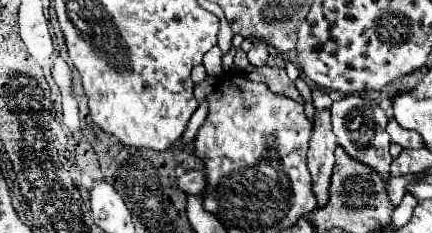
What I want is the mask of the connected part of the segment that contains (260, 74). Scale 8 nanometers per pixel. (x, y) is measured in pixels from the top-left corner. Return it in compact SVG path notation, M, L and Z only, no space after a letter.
M266 65L264 67L248 67L246 69L246 77L250 81L262 81L262 83L266 83L270 87L270 91L286 95L286 97L292 97L292 99L296 99L296 101L304 105L304 100L298 89L296 89L296 85L288 79L284 69L266 67Z

